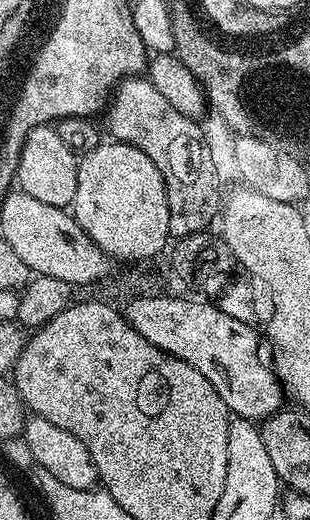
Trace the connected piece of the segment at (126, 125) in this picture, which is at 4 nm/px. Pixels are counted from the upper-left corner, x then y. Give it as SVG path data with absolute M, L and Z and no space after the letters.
M148 78L121 80L110 97L110 103L106 109L107 116L113 141L129 144L142 150L142 154L146 154L146 158L150 158L150 162L158 166L158 174L162 174L166 186L166 198L170 210L169 237L198 234L199 231L211 229L212 219L215 216L217 219L222 212L222 192L220 196L220 176L216 173L216 160L212 157L207 142L204 141L204 132L198 126L200 124L195 119L187 117L186 114L179 113L161 95L161 91L155 89Z

